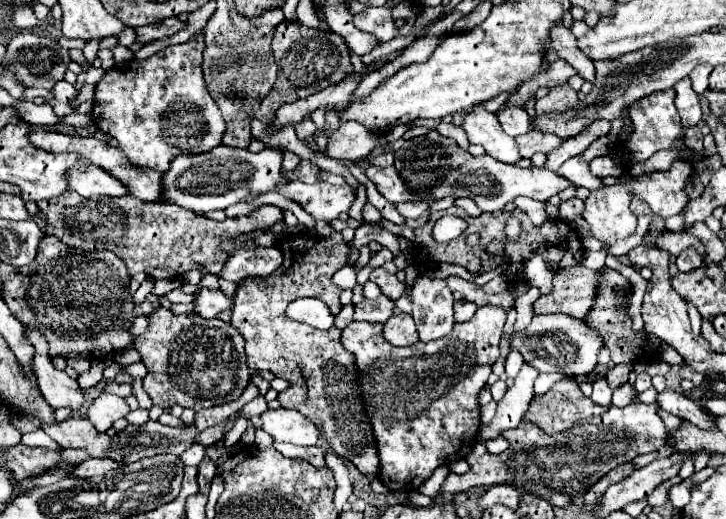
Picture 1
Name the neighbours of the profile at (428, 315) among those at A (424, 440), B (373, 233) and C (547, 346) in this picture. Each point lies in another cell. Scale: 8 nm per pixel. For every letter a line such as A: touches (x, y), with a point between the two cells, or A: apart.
A: touches (438, 337)
B: apart
C: apart

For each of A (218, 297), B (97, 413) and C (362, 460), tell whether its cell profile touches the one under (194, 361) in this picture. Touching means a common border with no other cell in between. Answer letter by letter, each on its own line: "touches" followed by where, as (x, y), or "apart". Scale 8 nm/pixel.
A: touches (206, 317)
B: apart
C: touches (244, 346)

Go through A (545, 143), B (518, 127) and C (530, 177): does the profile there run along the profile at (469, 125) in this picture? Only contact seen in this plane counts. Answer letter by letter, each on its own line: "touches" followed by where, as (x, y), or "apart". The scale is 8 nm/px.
A: touches (518, 148)
B: touches (503, 128)
C: touches (499, 160)

